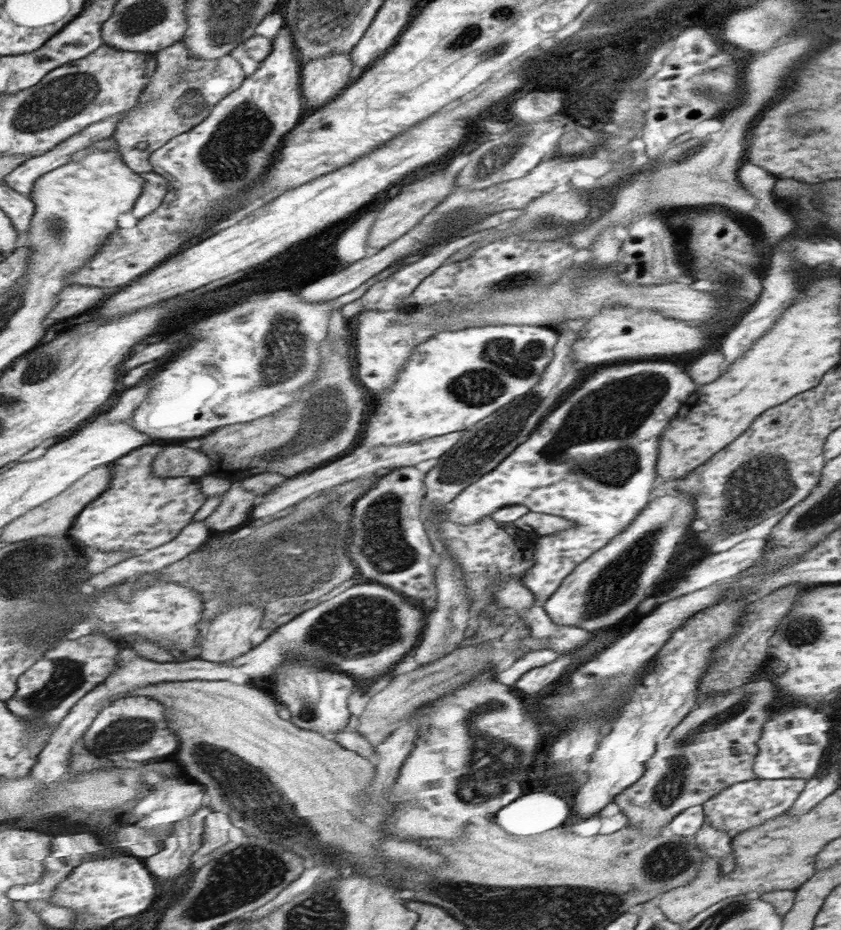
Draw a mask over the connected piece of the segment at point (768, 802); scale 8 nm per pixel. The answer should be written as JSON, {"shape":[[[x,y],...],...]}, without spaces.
{"shape":[[[752,779],[744,782],[736,782],[728,788],[724,788],[704,802],[703,812],[706,823],[710,823],[712,827],[728,832],[730,836],[738,835],[738,833],[762,825],[768,819],[782,814],[790,809],[796,802],[796,799],[802,794],[802,791],[808,786],[809,780],[781,779],[778,781],[768,779]]]}

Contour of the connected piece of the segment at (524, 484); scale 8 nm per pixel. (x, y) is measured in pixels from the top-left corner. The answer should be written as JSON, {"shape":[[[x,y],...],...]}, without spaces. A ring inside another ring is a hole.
{"shape":[[[660,359],[610,364],[604,370],[590,374],[590,378],[582,382],[580,388],[556,408],[556,412],[552,410],[540,428],[532,432],[530,438],[520,444],[496,470],[492,469],[490,474],[464,488],[447,504],[450,520],[469,526],[497,512],[498,508],[522,504],[534,512],[562,516],[572,522],[573,528],[554,532],[550,536],[538,536],[534,542],[534,550],[538,550],[537,562],[522,583],[534,593],[537,601],[546,602],[581,562],[629,529],[646,508],[650,492],[655,488],[660,436],[694,388],[693,378],[688,378],[682,366]]]}

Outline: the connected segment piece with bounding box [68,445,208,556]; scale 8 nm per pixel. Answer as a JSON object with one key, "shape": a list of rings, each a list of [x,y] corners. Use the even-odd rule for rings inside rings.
{"shape":[[[144,446],[134,450],[134,454],[128,454],[126,458],[120,458],[116,462],[116,478],[114,478],[114,486],[102,494],[96,502],[92,502],[90,506],[84,509],[75,527],[69,531],[68,535],[72,539],[78,540],[87,553],[94,552],[131,552],[140,556],[154,550],[154,548],[163,547],[164,544],[172,542],[174,538],[182,533],[186,526],[190,525],[192,518],[198,514],[198,510],[202,510],[202,506],[206,504],[208,496],[202,490],[200,480],[196,478],[158,478],[154,476],[154,462],[160,457],[160,454],[166,450],[168,446]]]}

